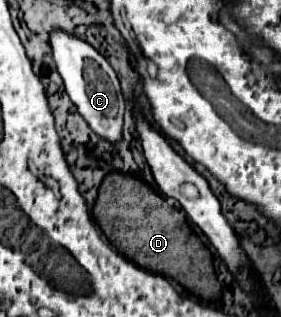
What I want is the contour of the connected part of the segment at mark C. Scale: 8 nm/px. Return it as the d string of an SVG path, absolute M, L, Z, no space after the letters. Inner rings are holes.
M54 31L50 37L52 43L52 55L58 67L60 77L64 79L66 85L66 93L72 99L72 103L76 105L78 113L86 119L86 123L90 125L90 129L104 141L116 145L122 141L122 125L124 125L124 111L126 111L126 101L124 95L120 91L120 83L118 77L114 73L114 69L110 67L110 63L86 41L68 35L64 31ZM88 67L98 67L98 71L102 73L102 79L90 79L86 77Z

